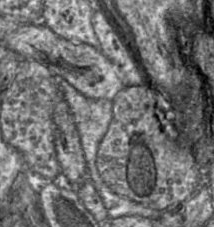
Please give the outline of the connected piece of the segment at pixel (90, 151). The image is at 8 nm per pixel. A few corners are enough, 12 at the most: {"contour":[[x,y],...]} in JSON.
{"contour":[[60,77],[89,177],[113,102],[88,99]]}

